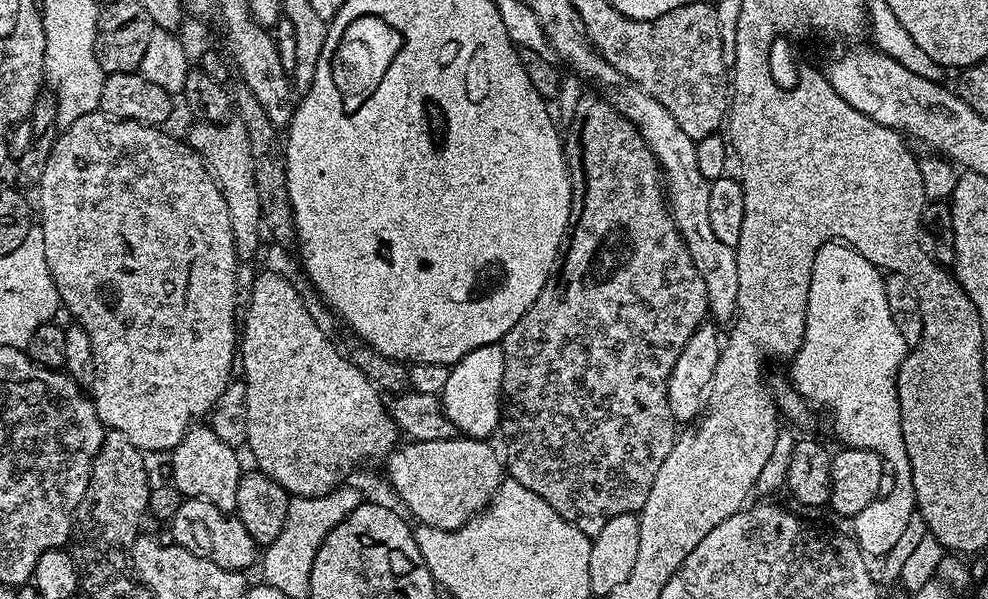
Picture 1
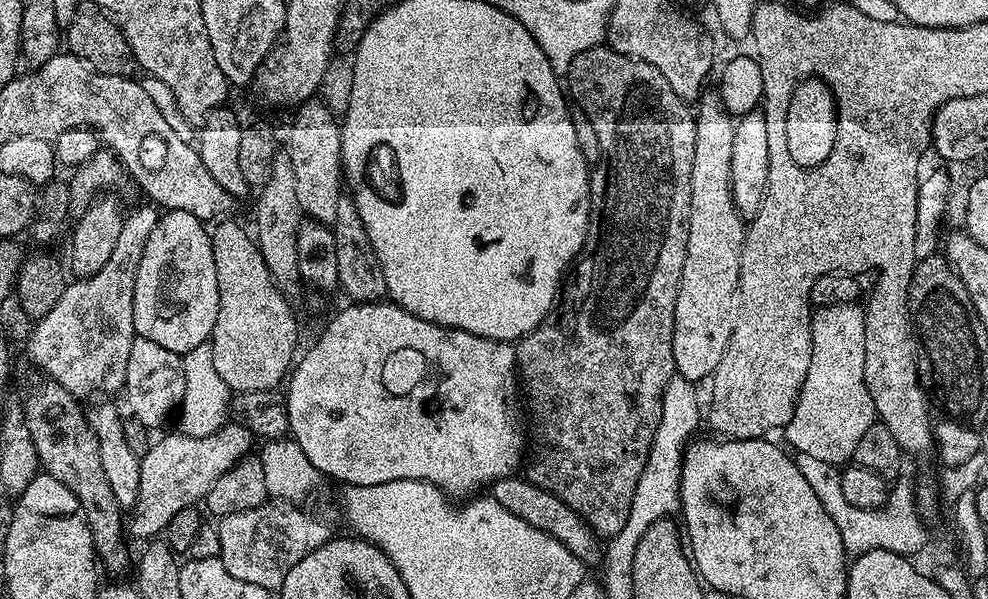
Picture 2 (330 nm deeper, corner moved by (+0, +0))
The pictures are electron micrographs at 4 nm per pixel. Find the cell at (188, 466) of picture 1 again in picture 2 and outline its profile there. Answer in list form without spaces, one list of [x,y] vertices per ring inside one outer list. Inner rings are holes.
[[[135,339],[130,346],[130,362],[126,362],[126,382],[122,396],[128,399],[128,408],[136,415],[140,424],[156,428],[168,420],[168,415],[181,407],[186,390],[186,374],[183,370],[181,353],[165,350],[158,342]]]

